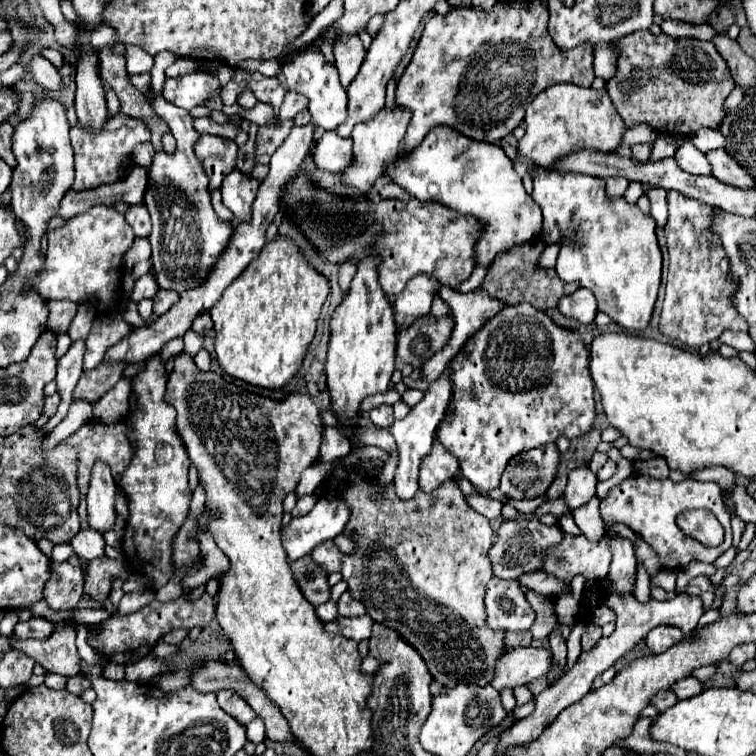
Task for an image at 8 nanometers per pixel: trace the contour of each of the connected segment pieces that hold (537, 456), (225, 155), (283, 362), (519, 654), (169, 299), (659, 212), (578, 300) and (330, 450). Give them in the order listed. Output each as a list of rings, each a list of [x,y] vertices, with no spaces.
[[[556,443],[522,451],[510,459],[500,489],[512,499],[534,499],[546,493],[554,481],[560,465],[560,451]]]
[[[202,135],[196,143],[196,155],[210,179],[210,191],[214,191],[222,185],[224,177],[236,169],[238,145],[230,139]]]
[[[276,237],[274,241],[266,243],[260,255],[240,273],[234,283],[230,283],[220,297],[220,301],[210,309],[210,317],[214,321],[214,359],[220,369],[236,377],[244,383],[264,387],[264,389],[282,389],[300,369],[304,355],[314,339],[320,309],[330,293],[328,281],[316,273],[304,255],[298,251],[292,239]]]
[[[516,647],[506,649],[502,659],[498,659],[496,675],[492,679],[492,687],[502,691],[504,687],[520,687],[530,681],[544,677],[552,669],[554,657],[548,649],[534,647]]]
[[[158,291],[158,295],[154,297],[153,312],[157,316],[161,316],[168,311],[176,301],[178,301],[178,293],[176,291]]]
[[[662,188],[648,189],[648,197],[652,202],[652,215],[658,227],[664,228],[668,220],[667,191]]]
[[[576,289],[572,295],[566,295],[558,301],[558,311],[570,319],[576,319],[584,325],[592,323],[596,313],[598,313],[598,307],[596,307],[596,299],[594,299],[594,293],[592,291],[586,291],[586,289]]]
[[[326,427],[324,429],[318,461],[336,463],[338,459],[344,459],[350,451],[352,451],[352,443],[342,429],[338,429],[338,427]]]

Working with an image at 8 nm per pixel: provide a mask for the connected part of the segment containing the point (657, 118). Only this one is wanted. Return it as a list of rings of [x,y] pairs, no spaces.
[[[636,31],[634,35],[626,35],[618,41],[618,51],[618,71],[614,79],[606,83],[606,89],[626,127],[646,123],[654,131],[666,131],[666,135],[674,137],[690,137],[702,127],[718,127],[724,117],[722,103],[734,89],[734,81],[730,79],[726,61],[720,57],[712,41],[674,39],[664,33],[654,37],[650,31]]]

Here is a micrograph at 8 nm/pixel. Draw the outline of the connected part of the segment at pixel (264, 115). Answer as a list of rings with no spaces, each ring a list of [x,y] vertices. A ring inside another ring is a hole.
[[[258,103],[254,109],[250,109],[250,111],[238,111],[240,113],[240,117],[244,119],[248,119],[248,121],[254,121],[254,123],[258,123],[258,125],[262,125],[262,123],[270,123],[270,111],[268,111],[268,107],[266,105],[262,105],[262,103]]]

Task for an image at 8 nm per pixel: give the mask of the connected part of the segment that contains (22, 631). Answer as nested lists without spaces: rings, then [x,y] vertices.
[[[32,617],[30,621],[20,621],[14,631],[12,637],[16,639],[46,639],[50,637],[50,631],[54,631],[54,623],[42,619],[42,617]]]

